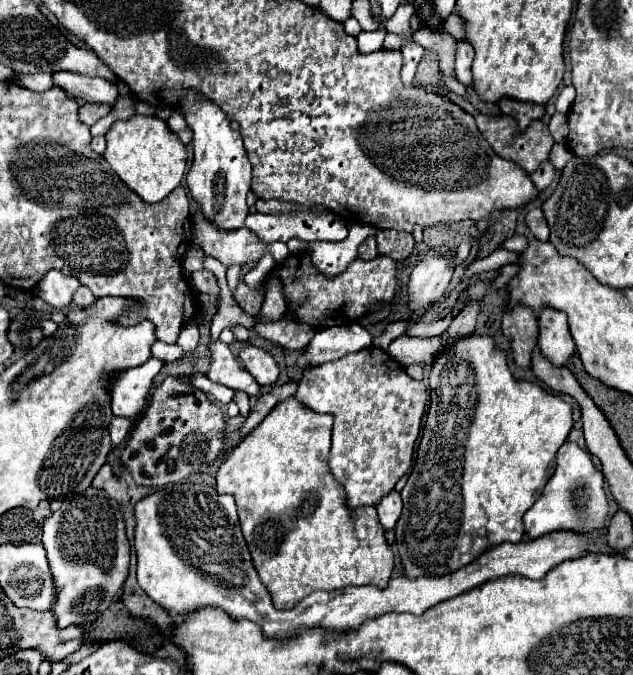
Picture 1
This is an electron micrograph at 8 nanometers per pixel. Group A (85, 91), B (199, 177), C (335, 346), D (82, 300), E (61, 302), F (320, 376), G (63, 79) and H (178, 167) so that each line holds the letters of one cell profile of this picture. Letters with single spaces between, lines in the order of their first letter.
A G
B
C
D
E
F
H

